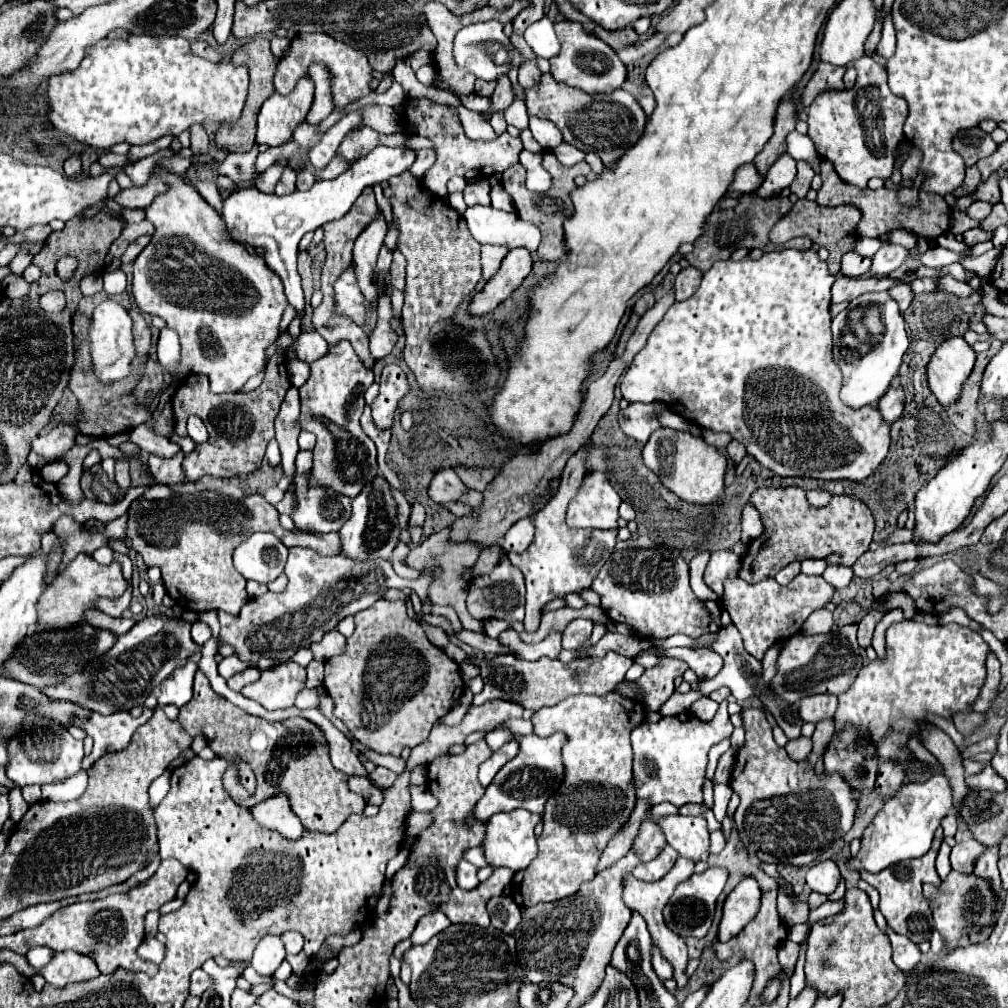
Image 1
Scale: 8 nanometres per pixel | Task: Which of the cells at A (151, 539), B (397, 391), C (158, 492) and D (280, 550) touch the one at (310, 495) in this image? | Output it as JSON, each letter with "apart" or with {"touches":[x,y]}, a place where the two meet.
{"A":{"touches":[316,532]},"B":"apart","C":"apart","D":"apart"}

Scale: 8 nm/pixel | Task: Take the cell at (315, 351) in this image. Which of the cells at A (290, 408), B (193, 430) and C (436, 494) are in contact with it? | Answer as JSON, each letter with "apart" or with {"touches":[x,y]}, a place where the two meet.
{"A":"apart","B":"apart","C":"apart"}

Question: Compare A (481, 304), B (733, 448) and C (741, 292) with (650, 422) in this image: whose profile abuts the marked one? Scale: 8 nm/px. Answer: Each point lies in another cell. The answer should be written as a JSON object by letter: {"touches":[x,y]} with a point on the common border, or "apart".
{"A":"apart","B":"apart","C":{"touches":[642,402]}}

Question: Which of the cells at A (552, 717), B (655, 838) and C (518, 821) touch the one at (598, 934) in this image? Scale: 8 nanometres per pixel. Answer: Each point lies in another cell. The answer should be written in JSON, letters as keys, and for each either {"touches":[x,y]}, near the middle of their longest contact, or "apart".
{"A":{"touches":[562,898]},"B":{"touches":[637,854]},"C":"apart"}

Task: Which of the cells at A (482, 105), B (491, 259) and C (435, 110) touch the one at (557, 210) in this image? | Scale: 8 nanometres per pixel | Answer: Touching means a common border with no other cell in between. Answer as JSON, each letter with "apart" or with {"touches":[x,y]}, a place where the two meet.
{"A":"apart","B":"apart","C":{"touches":[509,167]}}

